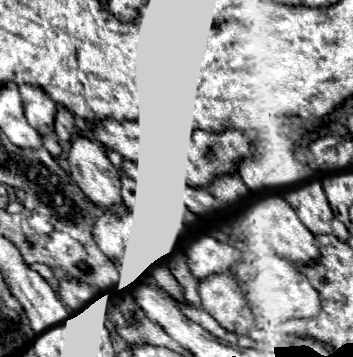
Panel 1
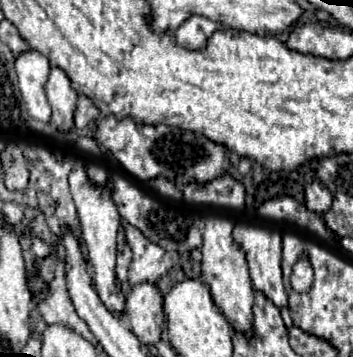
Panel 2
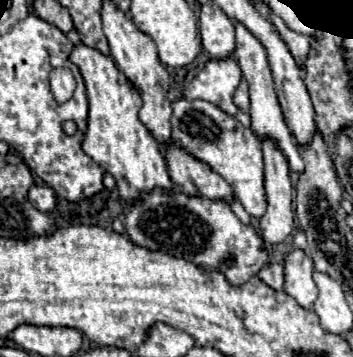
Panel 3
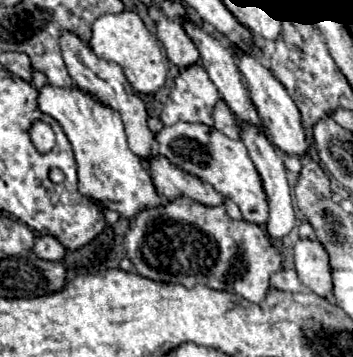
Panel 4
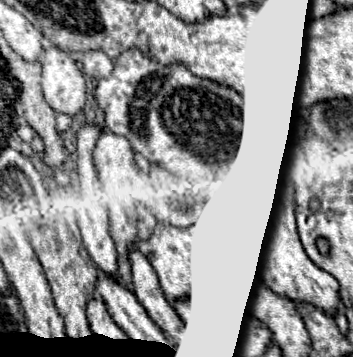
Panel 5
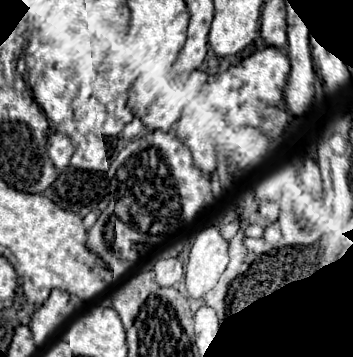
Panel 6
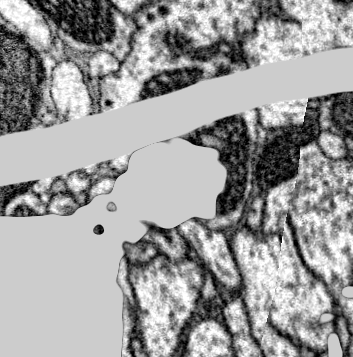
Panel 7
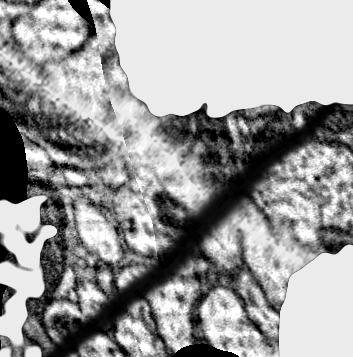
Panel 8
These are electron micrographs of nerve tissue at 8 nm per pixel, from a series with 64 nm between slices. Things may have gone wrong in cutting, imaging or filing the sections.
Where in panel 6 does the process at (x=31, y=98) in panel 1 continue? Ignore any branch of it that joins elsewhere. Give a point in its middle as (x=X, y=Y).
(x=208, y=256)

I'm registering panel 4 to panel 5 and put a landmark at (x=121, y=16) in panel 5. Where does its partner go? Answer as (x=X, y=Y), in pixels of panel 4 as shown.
(x=273, y=337)

